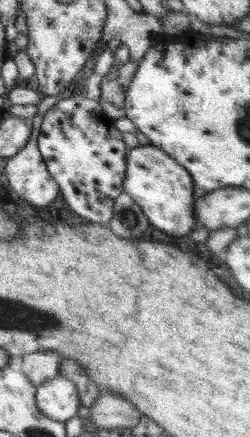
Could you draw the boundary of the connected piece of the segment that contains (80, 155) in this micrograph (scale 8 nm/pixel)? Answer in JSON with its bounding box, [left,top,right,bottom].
[38,94,128,226]

